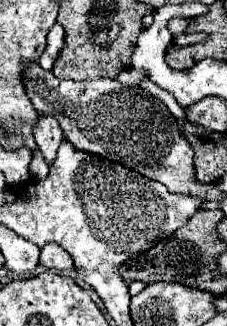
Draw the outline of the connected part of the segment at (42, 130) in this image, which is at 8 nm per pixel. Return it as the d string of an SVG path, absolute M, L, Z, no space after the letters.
M40 114L38 122L34 124L34 140L36 140L36 144L48 164L52 162L62 138L64 138L64 134L58 126L58 120L54 120L48 114Z

